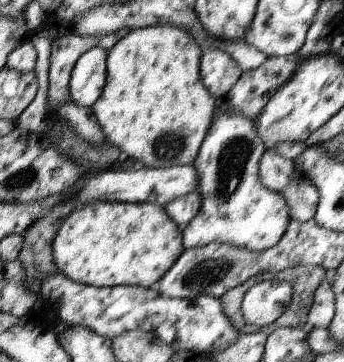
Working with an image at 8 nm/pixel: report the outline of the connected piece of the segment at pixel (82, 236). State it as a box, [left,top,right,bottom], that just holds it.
[51,201,185,288]

